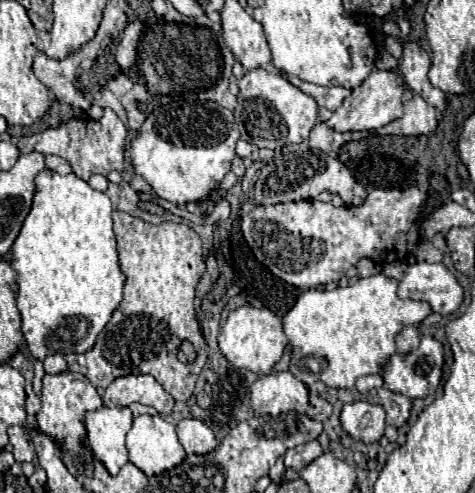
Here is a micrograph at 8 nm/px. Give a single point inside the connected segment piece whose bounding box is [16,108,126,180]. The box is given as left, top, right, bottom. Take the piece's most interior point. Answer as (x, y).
(91, 146)

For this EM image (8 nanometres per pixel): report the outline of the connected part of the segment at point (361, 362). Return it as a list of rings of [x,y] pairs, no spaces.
[[[376,274],[344,288],[304,290],[282,318],[292,348],[288,370],[306,386],[324,382],[330,388],[354,388],[360,376],[380,374],[382,364],[396,352],[396,332],[408,324],[418,326],[432,312],[424,302],[398,298],[396,286],[398,280]]]

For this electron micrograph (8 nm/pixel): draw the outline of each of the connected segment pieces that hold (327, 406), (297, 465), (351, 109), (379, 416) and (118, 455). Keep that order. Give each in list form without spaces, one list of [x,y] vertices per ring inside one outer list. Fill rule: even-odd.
[[[312,396],[310,398],[310,406],[306,410],[306,414],[314,420],[320,420],[320,422],[326,422],[332,414],[332,404],[328,400],[324,400],[322,396]]]
[[[310,440],[302,446],[296,446],[296,448],[290,448],[286,454],[284,454],[284,464],[288,468],[294,468],[294,470],[300,470],[304,468],[306,464],[310,464],[316,456],[322,454],[322,444],[318,440]]]
[[[374,70],[358,88],[352,90],[352,94],[342,102],[342,106],[332,114],[332,118],[326,124],[336,132],[382,128],[404,114],[402,92],[404,92],[404,82],[396,70]]]
[[[368,402],[346,404],[340,422],[354,440],[362,440],[364,444],[378,442],[384,434],[384,408]]]
[[[126,406],[100,408],[84,414],[84,446],[92,456],[104,464],[110,476],[128,462],[128,450],[124,446],[124,436],[132,428],[132,412]]]

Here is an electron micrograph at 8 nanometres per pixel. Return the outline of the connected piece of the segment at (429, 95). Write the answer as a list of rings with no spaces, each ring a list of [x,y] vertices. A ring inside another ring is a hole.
[[[415,42],[406,43],[403,46],[398,72],[404,76],[404,82],[414,94],[422,96],[428,104],[432,104],[442,112],[446,108],[446,96],[442,90],[430,84],[428,70],[430,70],[430,56],[422,48],[416,48]]]

